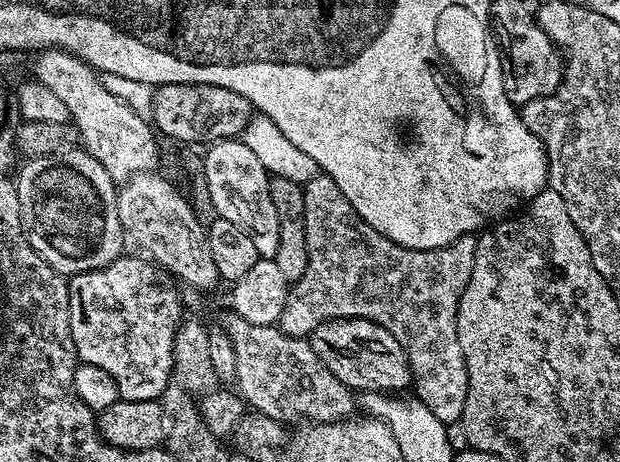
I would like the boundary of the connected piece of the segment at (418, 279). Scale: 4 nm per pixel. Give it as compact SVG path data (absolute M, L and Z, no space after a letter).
M319 172L312 180L305 182L302 191L308 268L304 276L291 285L284 312L276 324L278 329L293 338L306 338L317 326L333 318L363 318L380 324L380 328L392 332L392 336L400 340L400 348L404 348L416 397L428 406L437 420L445 424L461 423L464 396L468 396L468 380L464 352L458 339L458 305L472 276L478 238L474 234L465 234L463 238L440 248L404 248L365 222L356 208L348 204L344 192L340 192L340 187L336 185L336 180L332 180L332 176Z

